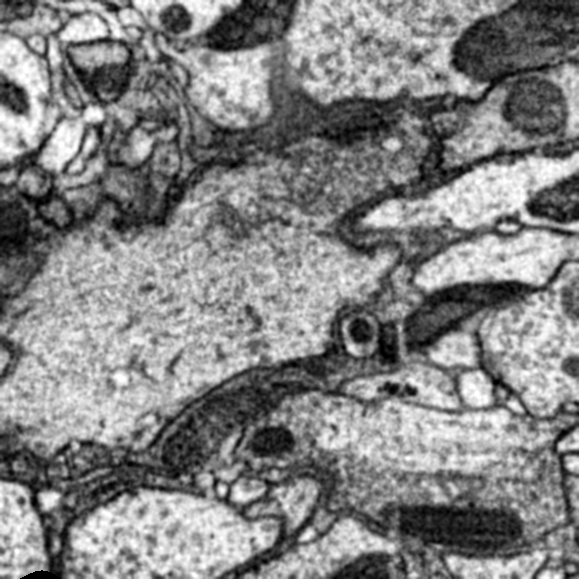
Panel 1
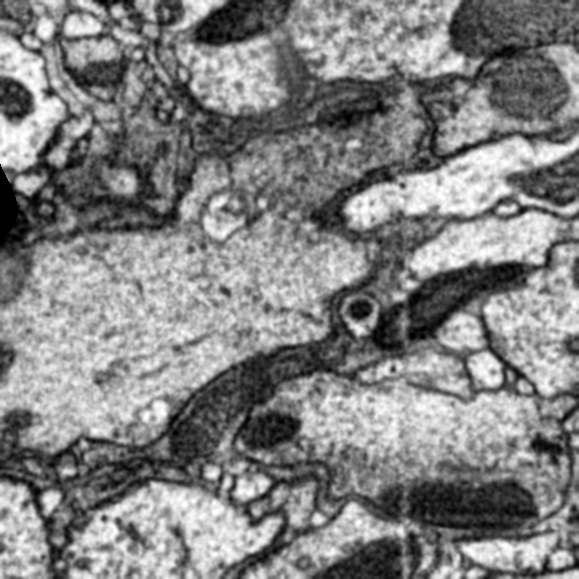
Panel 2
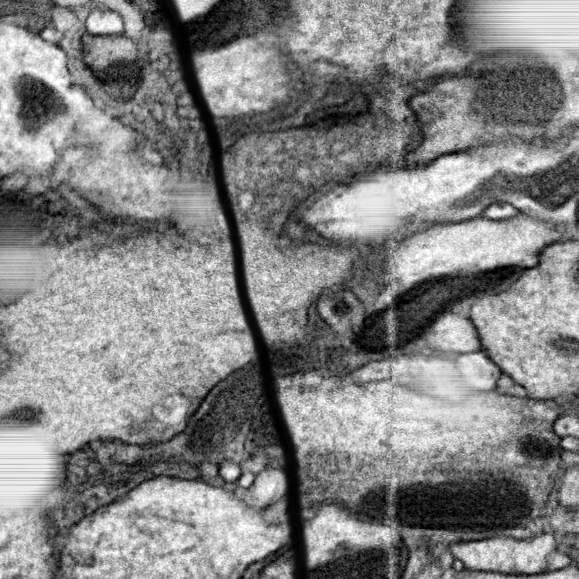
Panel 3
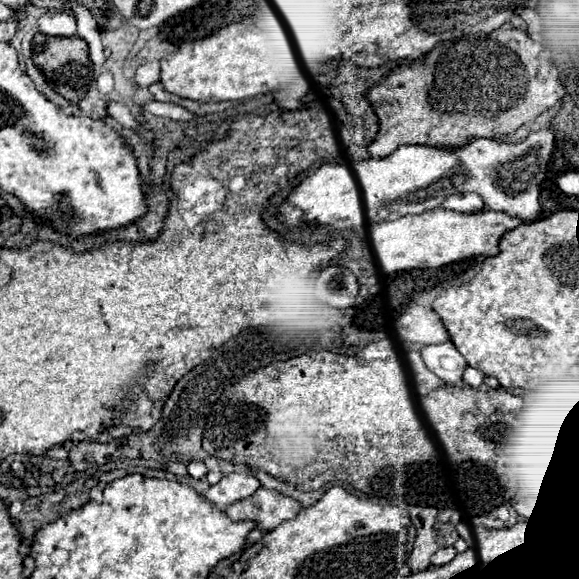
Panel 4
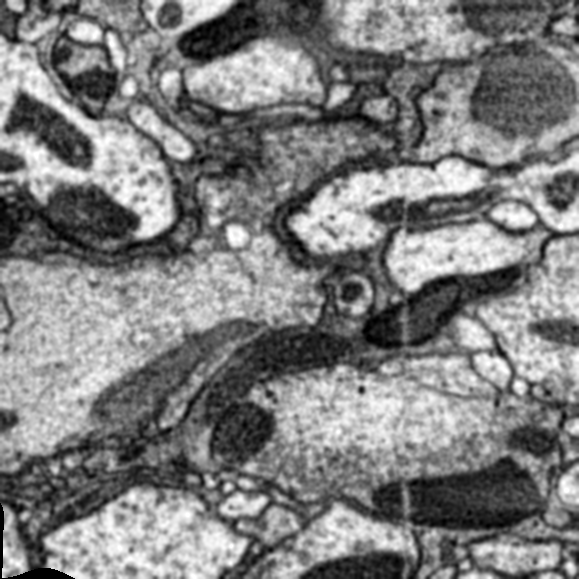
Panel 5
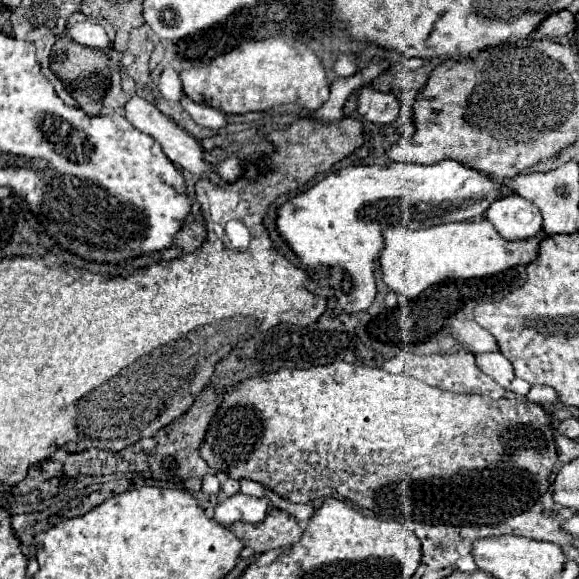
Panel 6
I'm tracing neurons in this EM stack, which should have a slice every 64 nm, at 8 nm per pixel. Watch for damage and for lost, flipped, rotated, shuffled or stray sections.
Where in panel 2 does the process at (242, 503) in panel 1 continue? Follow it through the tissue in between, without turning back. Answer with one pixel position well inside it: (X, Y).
(253, 485)

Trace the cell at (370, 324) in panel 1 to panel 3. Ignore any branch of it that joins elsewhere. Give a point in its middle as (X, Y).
(343, 310)

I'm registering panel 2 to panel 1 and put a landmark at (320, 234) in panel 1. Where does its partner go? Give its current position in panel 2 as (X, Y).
(320, 221)

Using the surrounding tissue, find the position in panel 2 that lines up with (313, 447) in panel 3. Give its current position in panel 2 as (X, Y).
(332, 443)

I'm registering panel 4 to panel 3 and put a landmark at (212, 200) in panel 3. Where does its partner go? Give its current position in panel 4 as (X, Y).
(172, 196)

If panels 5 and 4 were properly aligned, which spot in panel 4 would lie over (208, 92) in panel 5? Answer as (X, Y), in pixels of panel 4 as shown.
(182, 84)

